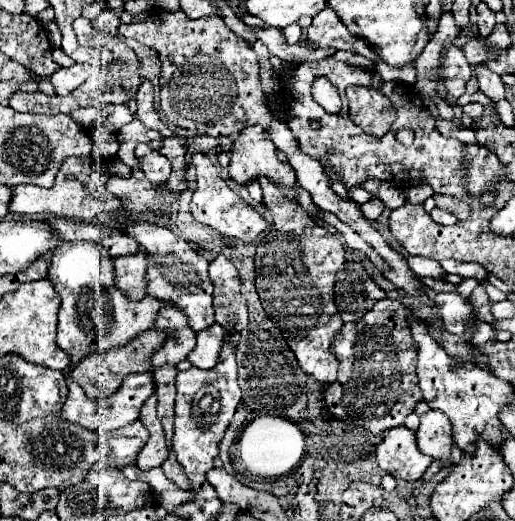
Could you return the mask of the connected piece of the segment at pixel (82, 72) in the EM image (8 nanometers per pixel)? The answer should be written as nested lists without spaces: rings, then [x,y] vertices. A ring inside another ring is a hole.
[[[74,64],[70,68],[56,70],[50,80],[52,80],[58,96],[68,96],[78,86],[82,86],[90,78],[90,74],[92,74],[92,66],[90,64]]]

